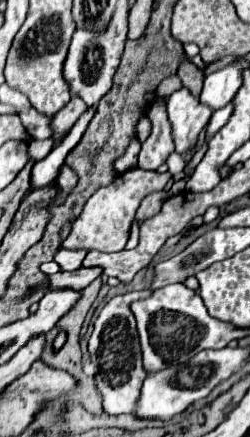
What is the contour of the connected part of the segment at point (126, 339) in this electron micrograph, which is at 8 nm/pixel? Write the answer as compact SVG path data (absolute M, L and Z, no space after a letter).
M151 290L145 292L131 292L117 296L107 302L107 308L101 310L95 330L89 338L89 356L91 362L99 364L99 374L95 376L95 386L103 398L103 412L109 416L119 416L119 414L129 414L135 410L135 404L139 400L141 384L145 380L145 370L141 364L141 348L139 348L139 336L135 328L135 318L129 310L129 304L133 300L147 298Z

